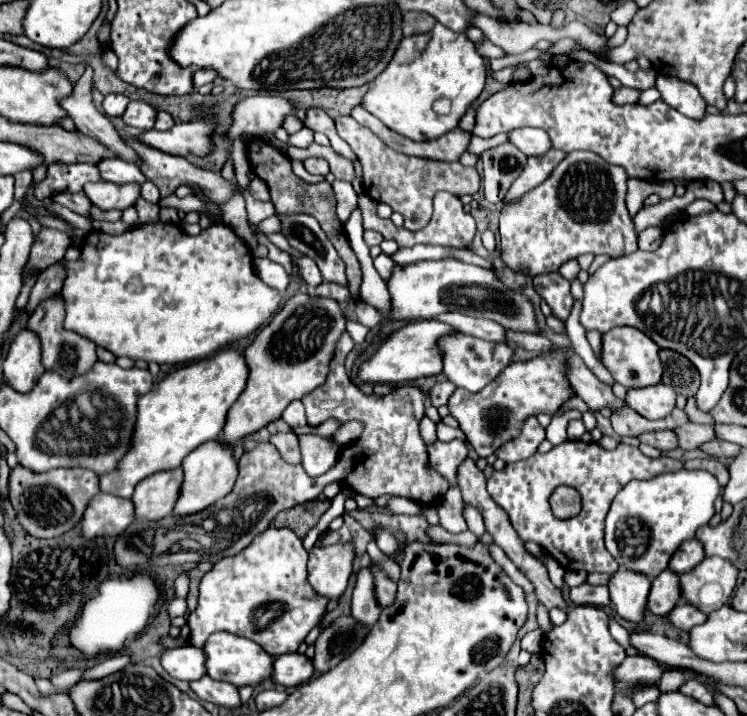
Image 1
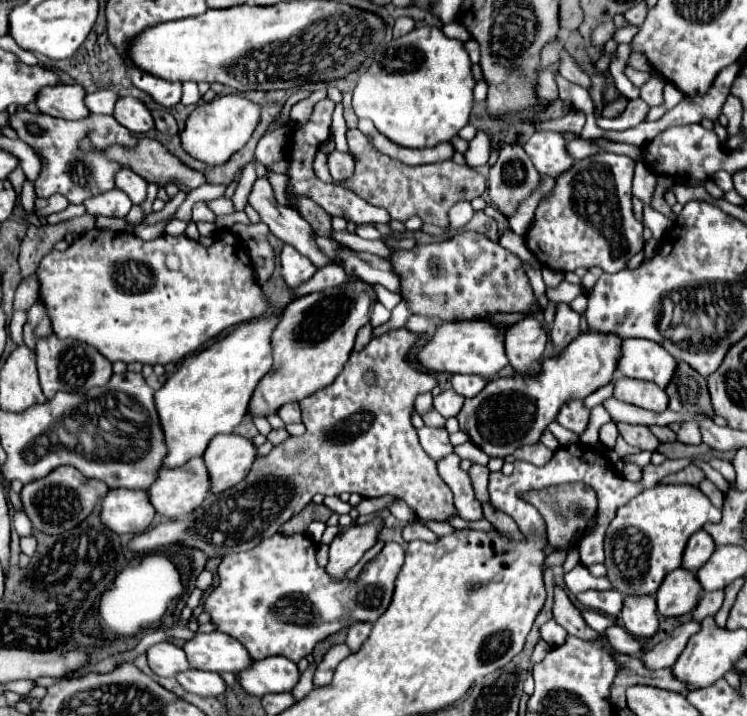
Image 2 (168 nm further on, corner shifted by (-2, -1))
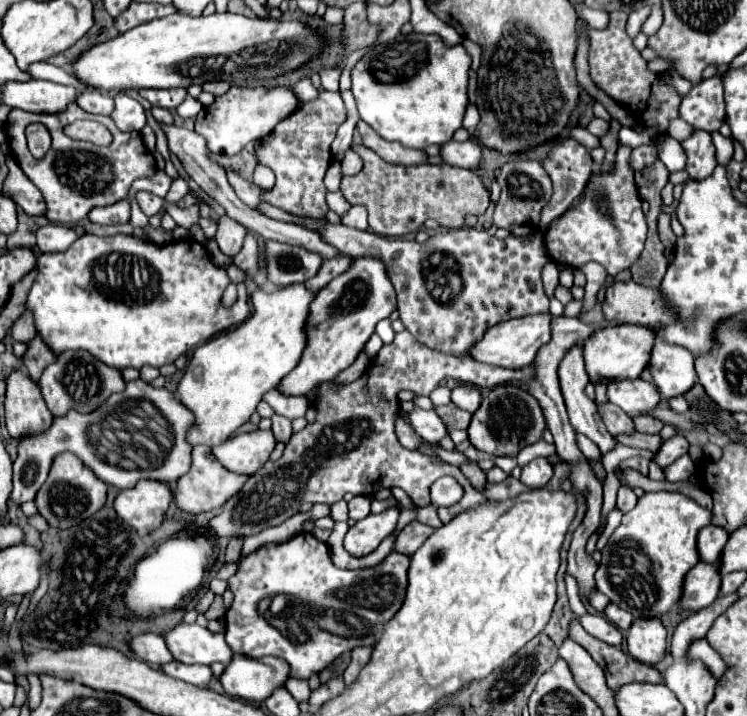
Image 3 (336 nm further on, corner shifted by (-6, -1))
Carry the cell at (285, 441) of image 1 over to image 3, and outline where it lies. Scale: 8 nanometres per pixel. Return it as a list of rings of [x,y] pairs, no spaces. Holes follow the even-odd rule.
[[[274,415],[272,417],[272,433],[278,441],[286,443],[292,435],[292,427],[290,427],[290,421],[286,417],[280,417],[280,415]]]

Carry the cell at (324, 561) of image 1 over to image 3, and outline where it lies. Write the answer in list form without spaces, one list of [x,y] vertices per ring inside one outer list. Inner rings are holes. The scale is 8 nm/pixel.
[[[390,507],[378,515],[368,515],[366,519],[356,521],[344,537],[344,549],[352,557],[364,557],[372,553],[380,545],[380,541],[396,529],[398,515],[398,509]]]

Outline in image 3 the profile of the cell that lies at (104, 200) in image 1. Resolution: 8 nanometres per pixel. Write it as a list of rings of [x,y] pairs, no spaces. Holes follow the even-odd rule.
[[[128,199],[116,201],[114,205],[106,207],[94,207],[88,213],[88,219],[98,225],[114,225],[114,223],[128,223],[130,219],[130,203]]]

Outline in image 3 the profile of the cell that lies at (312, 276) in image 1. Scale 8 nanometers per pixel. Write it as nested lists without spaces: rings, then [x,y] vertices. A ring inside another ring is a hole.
[[[276,241],[266,243],[266,273],[276,287],[304,283],[318,273],[320,265],[322,257],[318,253]]]

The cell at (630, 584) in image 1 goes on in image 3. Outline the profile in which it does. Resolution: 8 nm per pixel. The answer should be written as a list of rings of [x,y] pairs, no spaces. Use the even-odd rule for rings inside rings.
[[[640,617],[628,629],[628,653],[648,665],[656,665],[666,655],[666,627],[660,617]]]

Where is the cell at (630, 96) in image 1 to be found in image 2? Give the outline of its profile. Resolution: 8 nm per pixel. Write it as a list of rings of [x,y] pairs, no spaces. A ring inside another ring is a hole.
[[[620,97],[616,103],[610,103],[610,105],[606,105],[604,109],[602,109],[602,117],[608,117],[608,119],[614,119],[614,117],[620,117],[620,113],[626,109],[626,99],[624,97]]]

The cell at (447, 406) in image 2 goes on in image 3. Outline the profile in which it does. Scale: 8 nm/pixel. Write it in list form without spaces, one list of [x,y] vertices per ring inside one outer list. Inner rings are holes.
[[[454,403],[436,407],[436,413],[438,413],[440,419],[446,423],[448,431],[452,431],[452,429],[466,429],[468,423],[470,423],[470,417],[472,417],[468,411],[456,407]]]

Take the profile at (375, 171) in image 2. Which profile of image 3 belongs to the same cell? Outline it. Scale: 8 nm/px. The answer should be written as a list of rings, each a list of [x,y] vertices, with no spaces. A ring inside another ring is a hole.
[[[352,145],[362,157],[364,167],[358,175],[342,177],[340,191],[350,205],[364,205],[368,209],[370,229],[378,235],[400,237],[416,233],[426,219],[434,219],[444,229],[458,229],[464,225],[464,215],[482,215],[490,205],[490,191],[484,181],[472,171],[442,165],[392,165],[364,145]]]

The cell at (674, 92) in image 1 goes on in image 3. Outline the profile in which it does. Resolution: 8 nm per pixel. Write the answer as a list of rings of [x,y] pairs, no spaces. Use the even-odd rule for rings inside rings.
[[[714,131],[712,133],[712,141],[714,141],[714,147],[716,147],[718,163],[720,165],[726,165],[730,161],[730,139],[728,137],[722,137],[718,131]]]

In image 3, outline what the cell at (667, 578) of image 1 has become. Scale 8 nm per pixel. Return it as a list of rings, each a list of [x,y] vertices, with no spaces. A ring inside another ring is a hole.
[[[700,561],[684,577],[678,607],[684,611],[700,611],[718,597],[718,585],[720,585],[718,565],[706,565]]]

